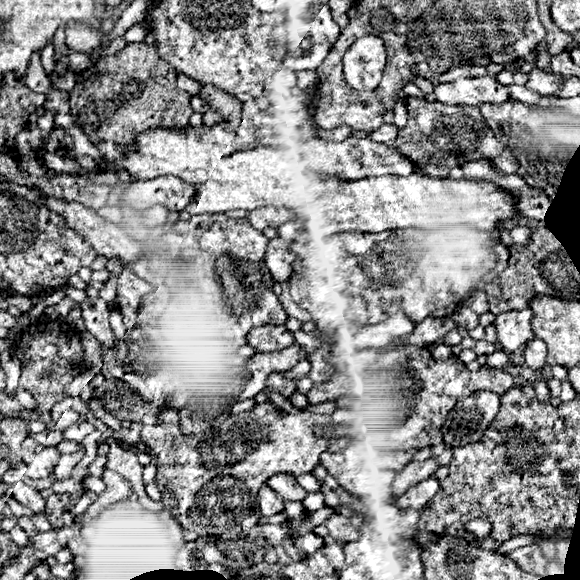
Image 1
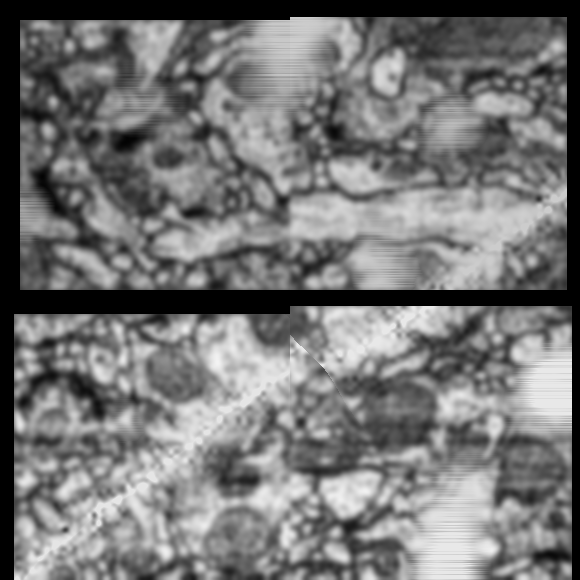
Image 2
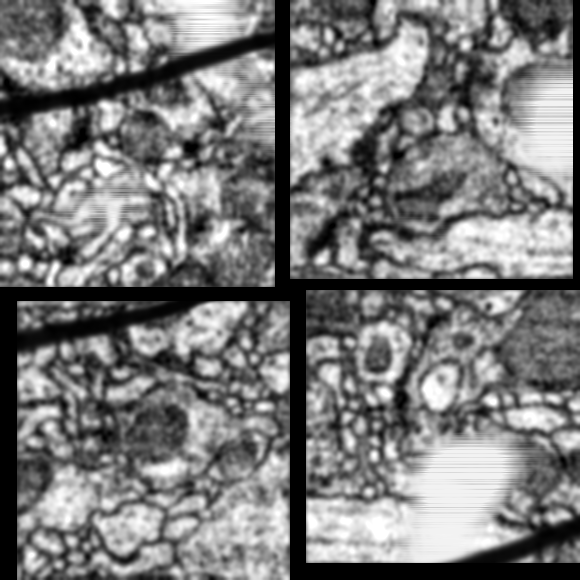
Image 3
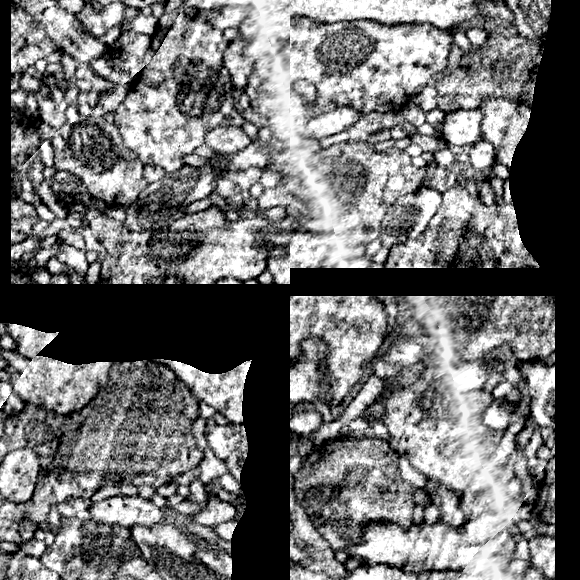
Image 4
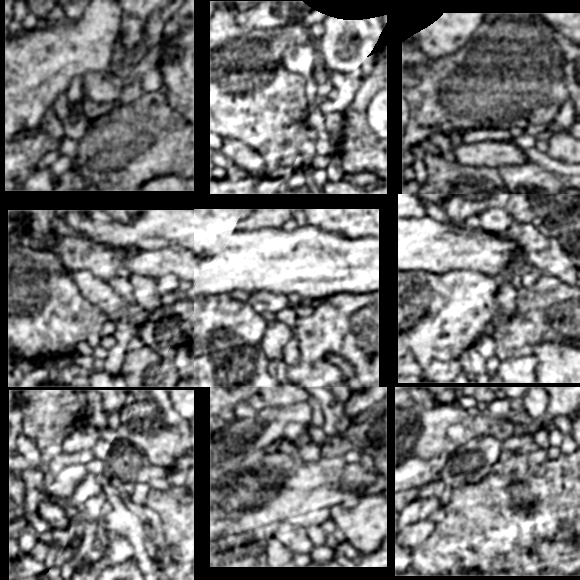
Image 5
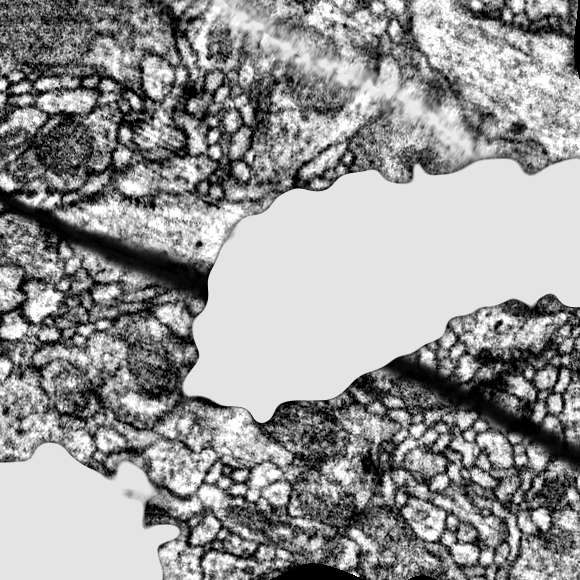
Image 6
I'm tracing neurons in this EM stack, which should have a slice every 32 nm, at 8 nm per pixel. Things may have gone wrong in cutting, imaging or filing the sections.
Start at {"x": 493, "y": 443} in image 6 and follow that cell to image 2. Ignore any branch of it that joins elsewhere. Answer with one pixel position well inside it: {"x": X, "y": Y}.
{"x": 75, "y": 483}

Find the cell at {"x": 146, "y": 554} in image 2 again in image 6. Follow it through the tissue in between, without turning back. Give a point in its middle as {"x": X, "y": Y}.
{"x": 430, "y": 522}

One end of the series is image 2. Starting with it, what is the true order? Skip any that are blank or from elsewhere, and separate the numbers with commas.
2, 4, 1, 5, 3, 6

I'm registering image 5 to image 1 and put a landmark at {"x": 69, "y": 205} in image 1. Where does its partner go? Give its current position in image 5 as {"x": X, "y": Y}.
{"x": 79, "y": 272}

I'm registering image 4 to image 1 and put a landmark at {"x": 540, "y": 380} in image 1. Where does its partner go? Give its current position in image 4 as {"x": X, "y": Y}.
{"x": 483, "y": 179}

